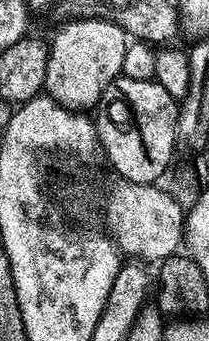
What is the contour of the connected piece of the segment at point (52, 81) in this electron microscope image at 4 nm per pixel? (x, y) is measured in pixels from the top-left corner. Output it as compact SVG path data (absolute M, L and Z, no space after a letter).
M68 21L55 38L50 38L51 58L45 75L45 93L72 111L91 111L103 100L115 78L123 72L121 63L129 35L112 21Z

